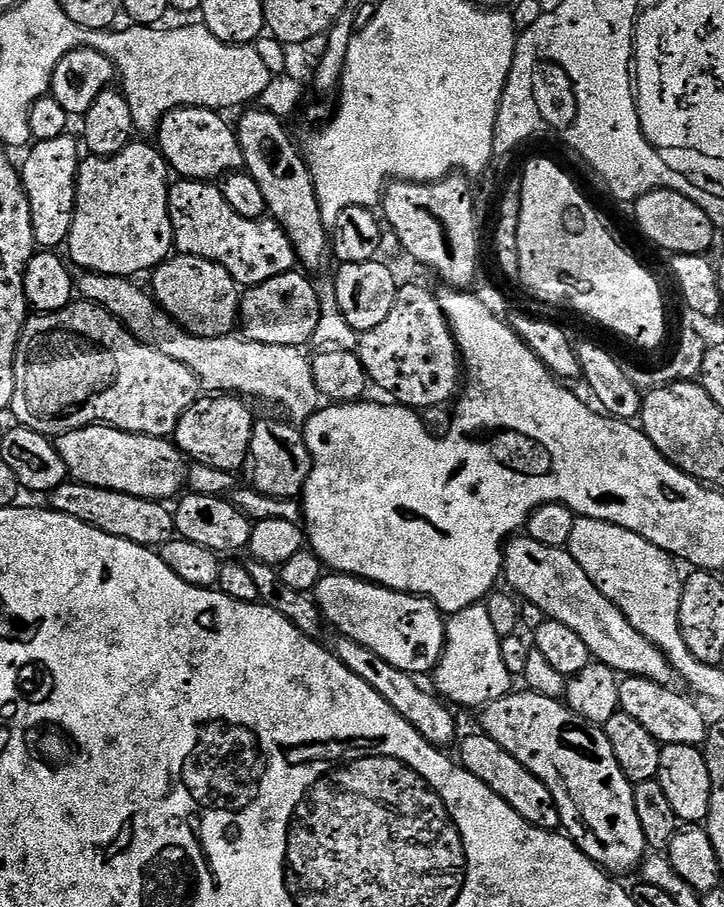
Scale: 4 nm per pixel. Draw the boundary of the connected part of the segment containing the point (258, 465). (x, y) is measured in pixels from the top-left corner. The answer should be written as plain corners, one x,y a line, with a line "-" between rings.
260,418
255,421
246,472
252,475
251,487
262,495
273,496
278,500
294,500
303,493
312,473
312,455
304,441
303,431
280,420

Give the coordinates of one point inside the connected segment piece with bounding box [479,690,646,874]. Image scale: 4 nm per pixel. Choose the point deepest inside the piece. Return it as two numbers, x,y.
595,802

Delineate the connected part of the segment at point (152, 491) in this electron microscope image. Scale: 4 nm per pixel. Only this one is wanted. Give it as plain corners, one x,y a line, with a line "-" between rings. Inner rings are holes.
91,424
55,437
69,477
80,484
118,490
147,500
171,501
186,488
186,457
171,439
123,432
108,424

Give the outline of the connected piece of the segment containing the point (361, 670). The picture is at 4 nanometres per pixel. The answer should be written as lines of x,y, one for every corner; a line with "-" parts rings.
340,636
337,641
337,644
334,645
336,657
351,672
358,674
358,678
362,678
362,682
366,682
366,686
378,690
378,694
382,694
382,698
386,698
386,702
390,702
390,706
394,706
394,710
398,710
398,714
402,718
406,718
406,722
410,722
410,726
414,726
414,730
418,730
418,734
422,734
422,738
426,738
426,742
437,746
457,743
458,735
456,736
456,720
452,717
453,709
435,691
427,692
416,681
419,679
413,673
403,672
390,666
390,662
378,658
378,654
374,654
374,650
366,650
366,646
358,646
358,642
345,636

